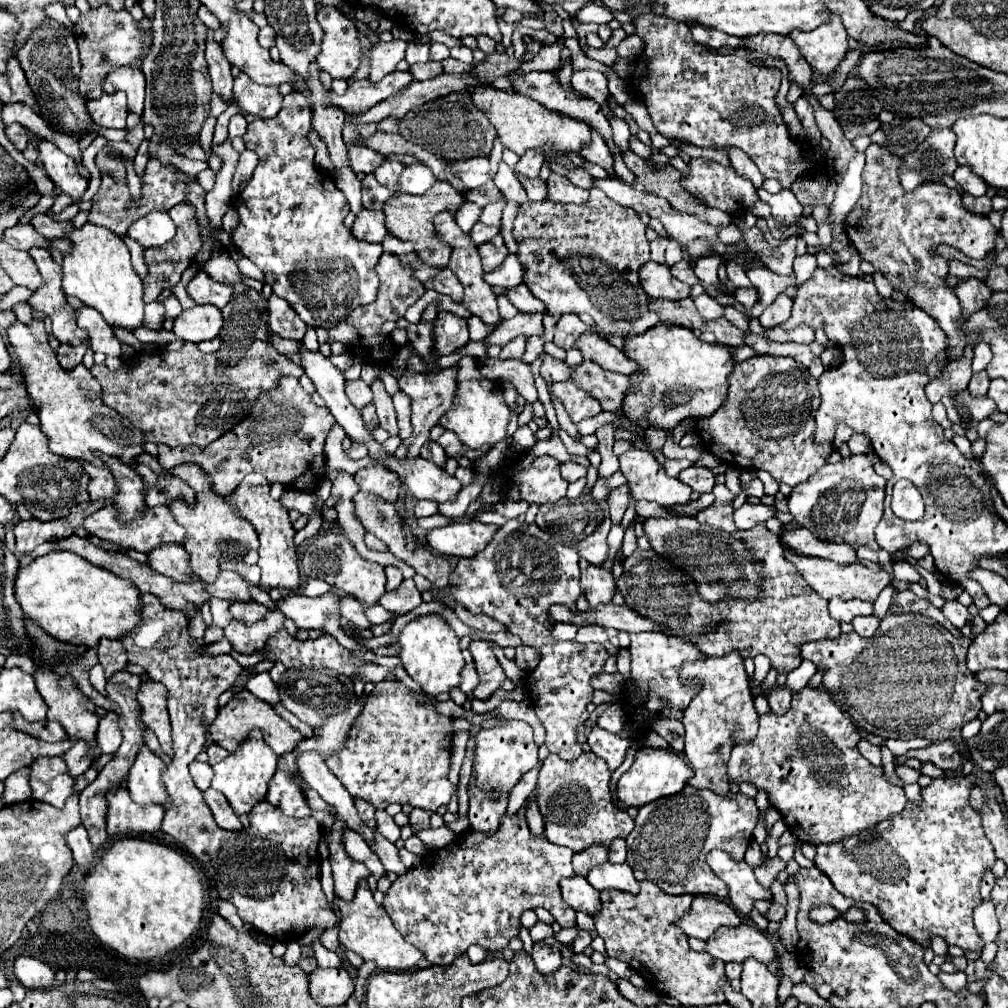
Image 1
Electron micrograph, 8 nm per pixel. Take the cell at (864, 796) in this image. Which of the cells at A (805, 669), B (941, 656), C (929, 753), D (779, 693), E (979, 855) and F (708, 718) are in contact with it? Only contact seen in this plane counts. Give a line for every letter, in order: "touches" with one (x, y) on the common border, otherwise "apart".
A: touches (799, 689)
B: touches (837, 703)
C: apart
D: touches (784, 712)
E: touches (865, 829)
F: touches (739, 743)

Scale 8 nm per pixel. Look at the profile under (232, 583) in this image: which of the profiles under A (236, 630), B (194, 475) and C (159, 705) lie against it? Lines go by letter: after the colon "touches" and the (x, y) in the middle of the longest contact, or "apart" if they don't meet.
A: apart
B: touches (214, 580)
C: apart

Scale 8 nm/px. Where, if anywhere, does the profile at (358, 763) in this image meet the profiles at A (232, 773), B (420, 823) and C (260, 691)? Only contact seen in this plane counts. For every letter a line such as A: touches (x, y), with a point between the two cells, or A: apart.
A: apart
B: touches (423, 809)
C: apart

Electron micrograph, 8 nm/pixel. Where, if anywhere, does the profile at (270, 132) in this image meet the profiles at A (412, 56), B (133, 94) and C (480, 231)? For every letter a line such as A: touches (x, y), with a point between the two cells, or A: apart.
A: apart
B: apart
C: apart

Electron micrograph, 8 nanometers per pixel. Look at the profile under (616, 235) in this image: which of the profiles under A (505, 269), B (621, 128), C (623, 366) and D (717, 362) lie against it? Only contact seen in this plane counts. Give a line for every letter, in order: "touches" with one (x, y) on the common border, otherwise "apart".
A: touches (522, 266)
B: apart
C: touches (597, 333)
D: touches (643, 331)

